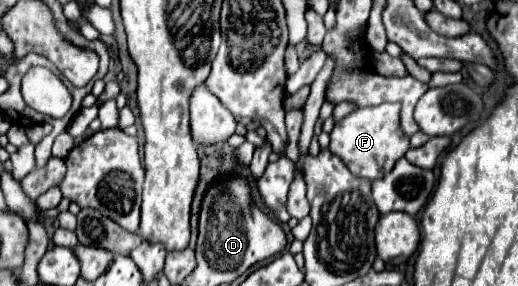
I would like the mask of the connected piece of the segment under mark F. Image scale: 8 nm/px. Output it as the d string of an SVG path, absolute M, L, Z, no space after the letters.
M380 104L354 110L352 114L334 124L334 130L330 132L330 152L336 154L358 178L384 178L394 168L396 160L402 158L410 148L408 136L400 130L398 114L400 104Z

